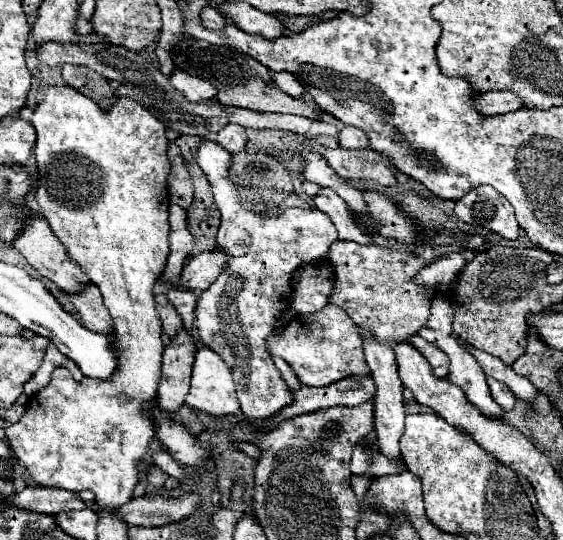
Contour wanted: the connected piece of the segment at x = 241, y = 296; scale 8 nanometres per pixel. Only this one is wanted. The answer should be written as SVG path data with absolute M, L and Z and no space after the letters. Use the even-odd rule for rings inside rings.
M203 142L197 152L197 164L201 170L207 174L211 182L211 190L215 196L215 204L221 212L221 226L217 232L217 246L223 248L231 258L227 258L225 272L201 294L199 304L195 308L195 318L197 318L197 332L201 342L217 352L225 364L231 368L233 378L235 378L235 388L237 388L237 398L241 404L241 412L249 422L265 420L277 414L283 406L293 402L293 394L287 390L277 366L273 364L273 358L269 356L265 348L265 338L273 332L273 322L275 316L291 306L291 274L295 268L299 268L303 262L313 262L327 258L329 246L337 240L337 230L331 222L331 218L317 210L317 208L289 208L279 216L259 216L253 210L245 208L241 204L239 192L235 190L233 182L227 178L227 168L229 168L229 158L231 154L225 152L221 146L215 142Z

